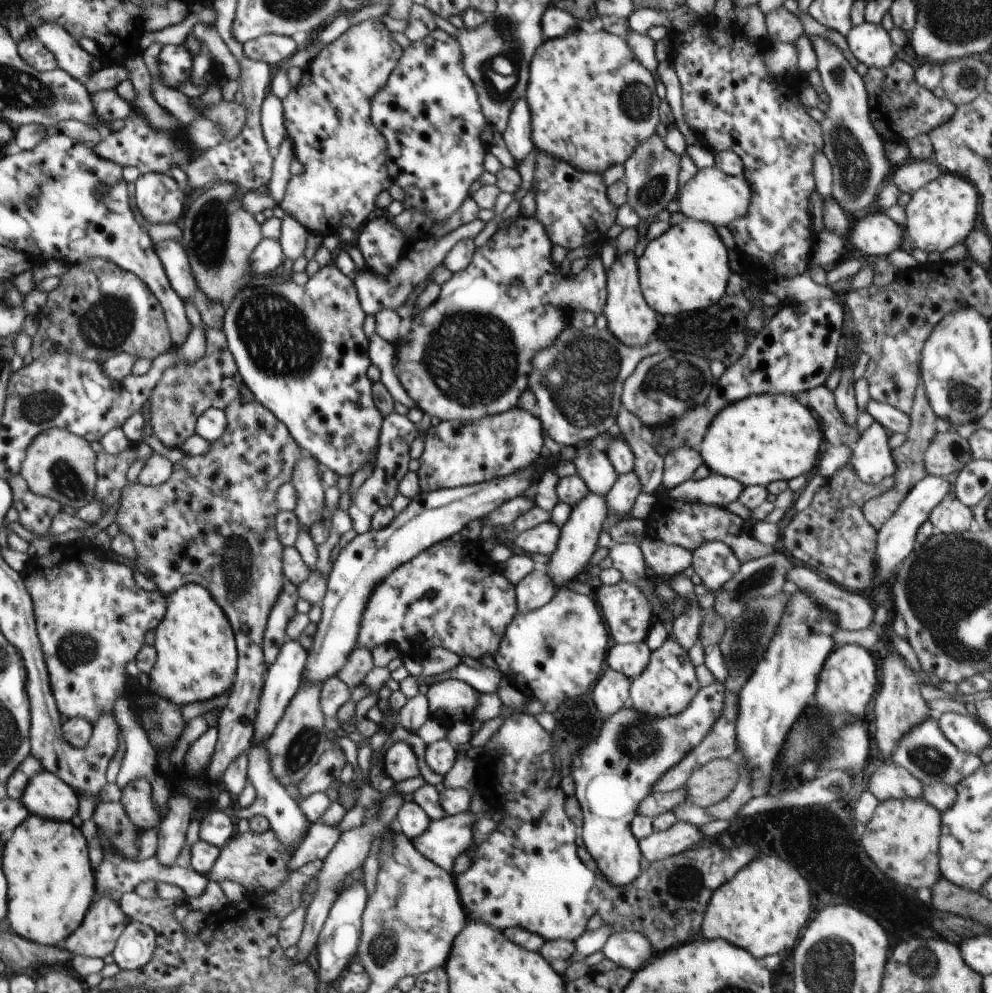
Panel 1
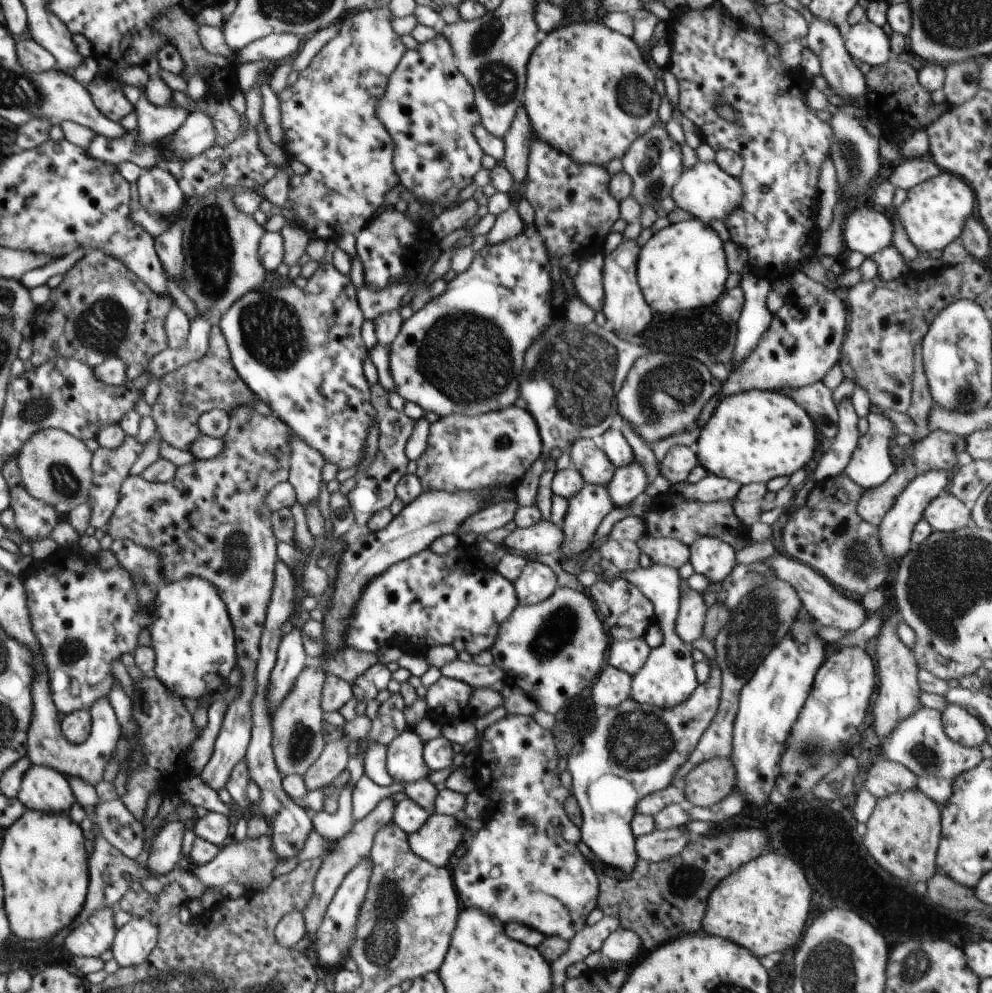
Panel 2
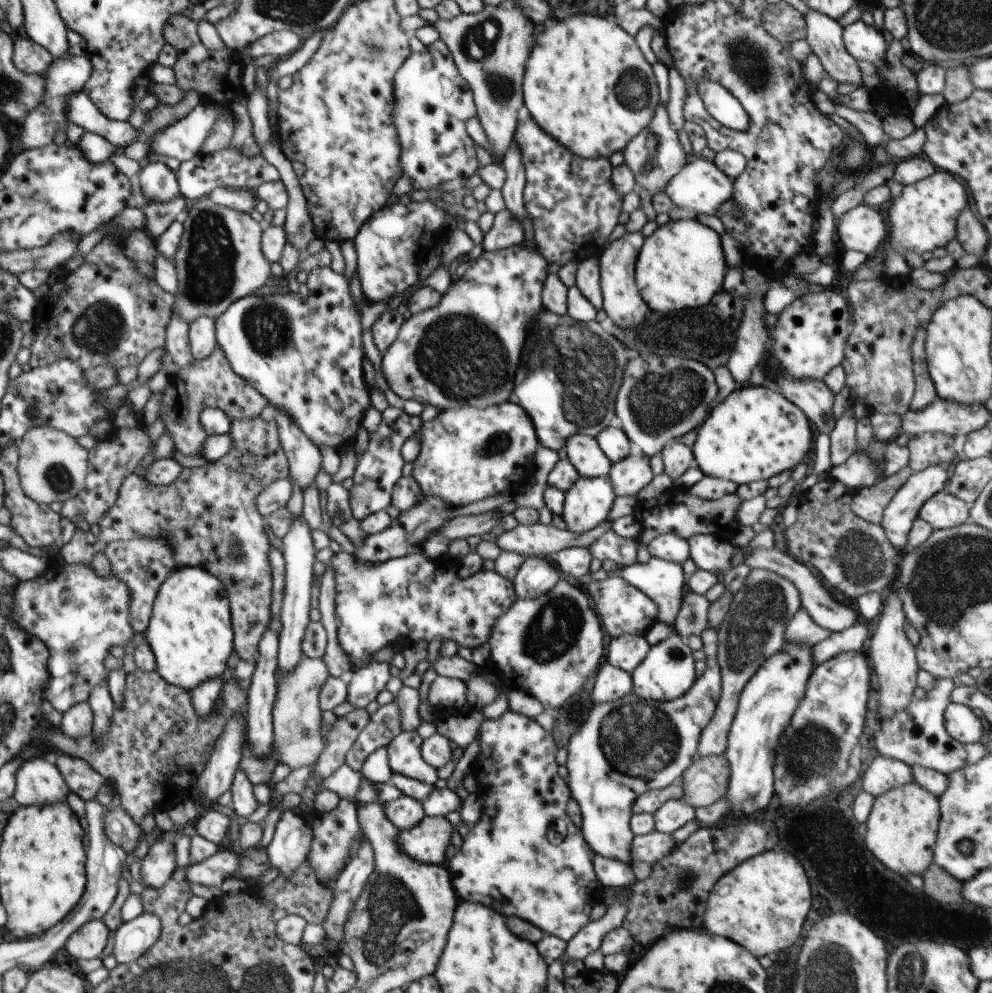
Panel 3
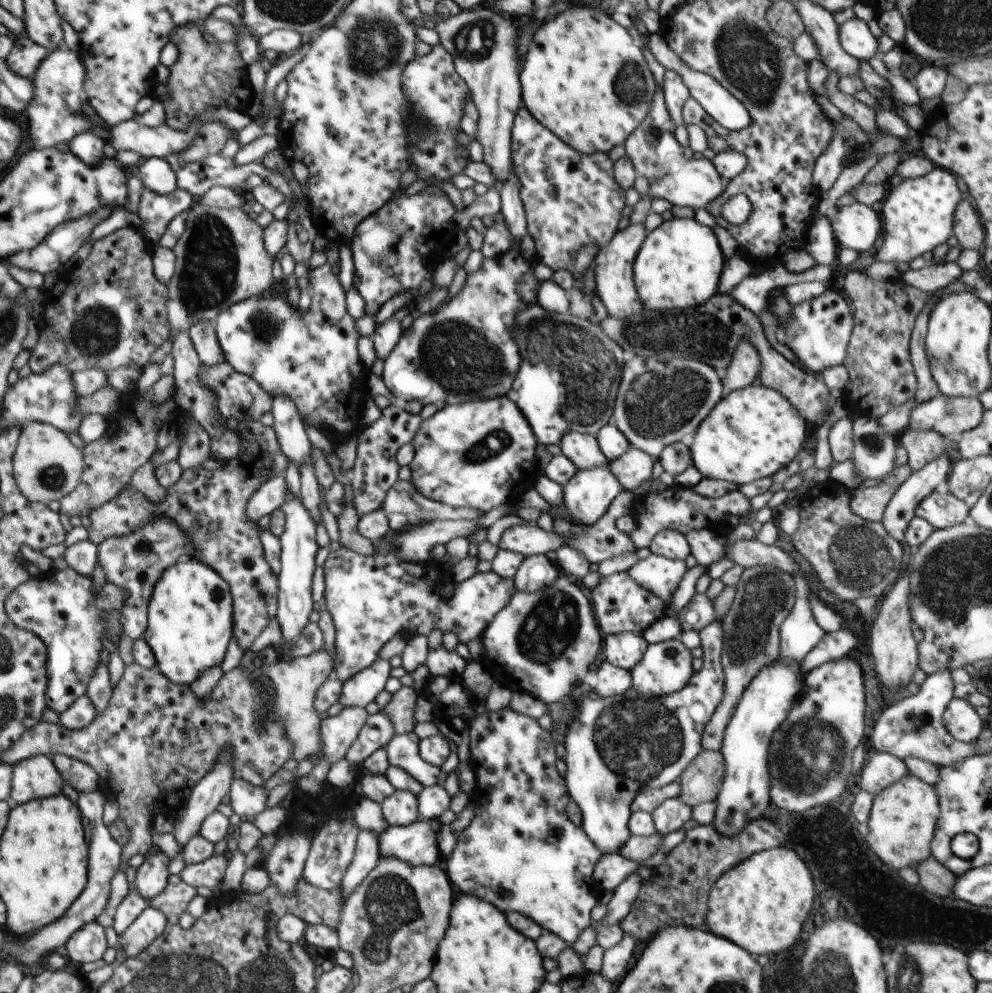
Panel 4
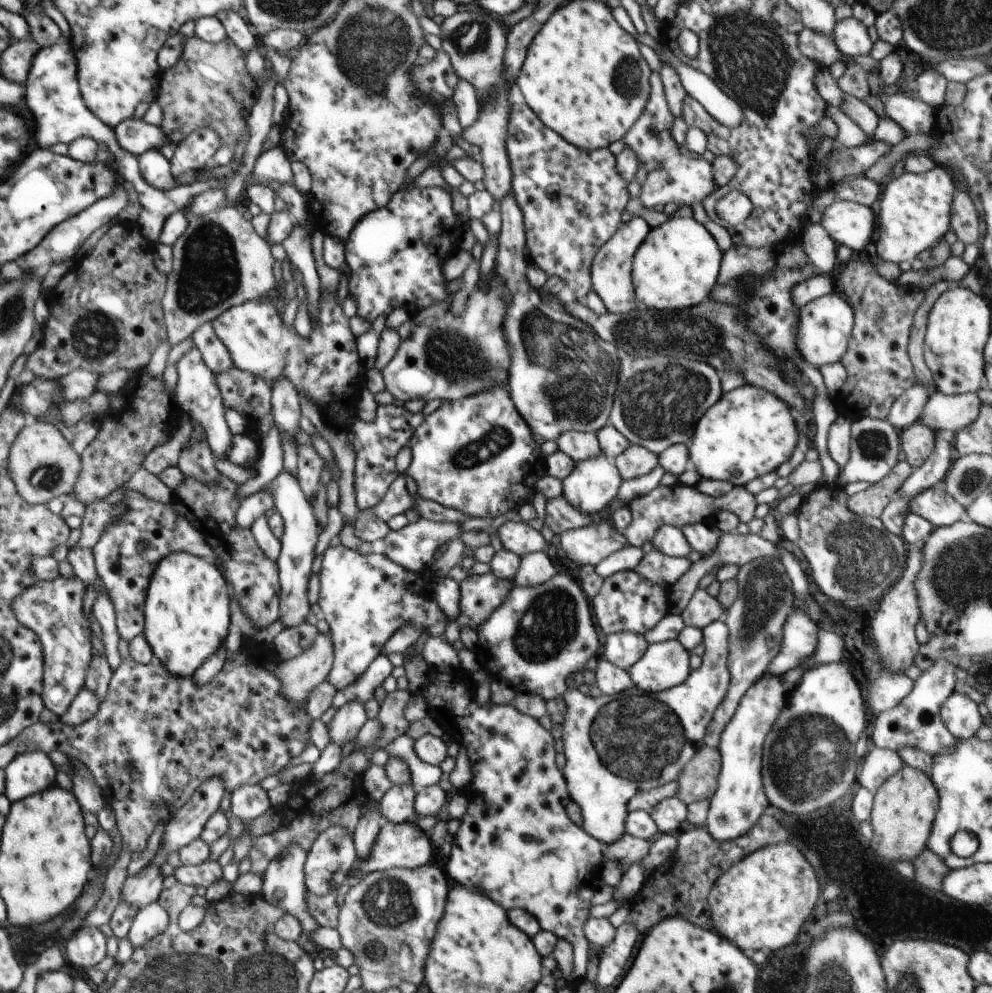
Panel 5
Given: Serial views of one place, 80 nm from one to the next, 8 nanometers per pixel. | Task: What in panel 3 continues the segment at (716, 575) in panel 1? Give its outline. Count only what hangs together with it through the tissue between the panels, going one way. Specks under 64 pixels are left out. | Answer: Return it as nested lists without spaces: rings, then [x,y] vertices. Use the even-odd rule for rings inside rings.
[[[696,535],[690,537],[689,558],[692,558],[697,568],[711,573],[724,574],[732,568],[730,560],[736,552],[729,540],[717,539],[715,535]]]

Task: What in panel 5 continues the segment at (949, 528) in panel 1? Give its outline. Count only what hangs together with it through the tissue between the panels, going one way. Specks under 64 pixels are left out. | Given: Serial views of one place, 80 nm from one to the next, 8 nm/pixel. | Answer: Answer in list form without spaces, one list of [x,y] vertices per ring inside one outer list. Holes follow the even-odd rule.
[[[934,487],[915,496],[912,499],[909,508],[910,512],[928,520],[930,524],[934,525],[934,528],[947,527],[960,521],[961,514],[966,511],[966,508],[964,508],[956,499],[953,499],[945,490],[936,489]]]

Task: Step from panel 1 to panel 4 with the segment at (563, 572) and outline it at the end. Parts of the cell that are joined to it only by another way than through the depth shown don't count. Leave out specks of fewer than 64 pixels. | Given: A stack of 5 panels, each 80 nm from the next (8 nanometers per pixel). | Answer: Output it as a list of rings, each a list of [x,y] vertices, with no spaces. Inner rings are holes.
[[[608,466],[576,471],[563,486],[563,504],[574,524],[592,526],[623,488]]]

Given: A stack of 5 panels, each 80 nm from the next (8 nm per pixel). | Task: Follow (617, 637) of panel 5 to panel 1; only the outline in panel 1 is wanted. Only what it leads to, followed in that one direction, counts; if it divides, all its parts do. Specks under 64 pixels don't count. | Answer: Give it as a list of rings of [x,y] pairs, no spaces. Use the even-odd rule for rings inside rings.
[[[645,640],[625,645],[616,643],[607,652],[606,662],[612,670],[632,680],[640,676],[648,666],[651,651]]]

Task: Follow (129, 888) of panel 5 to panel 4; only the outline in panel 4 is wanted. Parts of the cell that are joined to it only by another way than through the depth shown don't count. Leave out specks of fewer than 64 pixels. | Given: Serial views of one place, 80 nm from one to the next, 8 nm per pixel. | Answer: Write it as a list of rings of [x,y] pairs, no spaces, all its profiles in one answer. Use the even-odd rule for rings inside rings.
[[[161,850],[145,857],[143,864],[135,870],[135,886],[138,892],[149,902],[152,897],[160,894],[168,884],[168,864],[170,859]]]

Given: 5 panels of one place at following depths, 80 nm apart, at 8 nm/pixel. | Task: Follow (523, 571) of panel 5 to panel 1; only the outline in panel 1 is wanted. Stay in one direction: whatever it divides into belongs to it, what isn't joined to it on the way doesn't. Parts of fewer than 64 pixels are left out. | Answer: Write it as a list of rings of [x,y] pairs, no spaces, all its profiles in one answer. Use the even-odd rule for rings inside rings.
[[[537,565],[515,585],[517,612],[523,613],[542,608],[556,594],[557,588],[549,577],[545,566]]]

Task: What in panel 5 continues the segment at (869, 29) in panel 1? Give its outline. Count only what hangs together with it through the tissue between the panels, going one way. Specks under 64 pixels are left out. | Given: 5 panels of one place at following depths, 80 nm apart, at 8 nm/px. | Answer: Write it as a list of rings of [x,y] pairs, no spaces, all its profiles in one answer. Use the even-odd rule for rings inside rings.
[[[853,16],[835,24],[833,41],[846,57],[869,55],[874,43],[867,26]]]

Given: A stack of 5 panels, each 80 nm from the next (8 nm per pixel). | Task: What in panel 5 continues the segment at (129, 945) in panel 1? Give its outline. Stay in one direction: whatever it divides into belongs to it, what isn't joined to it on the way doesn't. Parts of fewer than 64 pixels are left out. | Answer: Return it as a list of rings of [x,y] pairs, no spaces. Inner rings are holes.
[[[153,902],[141,907],[133,919],[127,938],[133,948],[147,944],[155,936],[162,934],[168,928],[170,915],[160,903]]]

